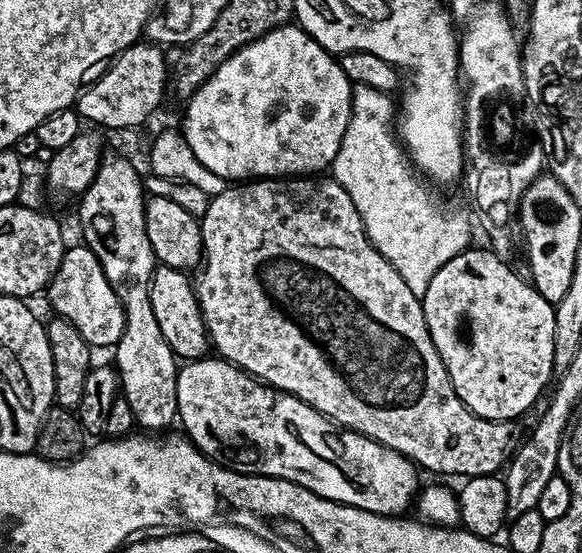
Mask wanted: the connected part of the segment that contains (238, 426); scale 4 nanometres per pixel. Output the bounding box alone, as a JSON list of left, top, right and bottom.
[176,358,420,517]

